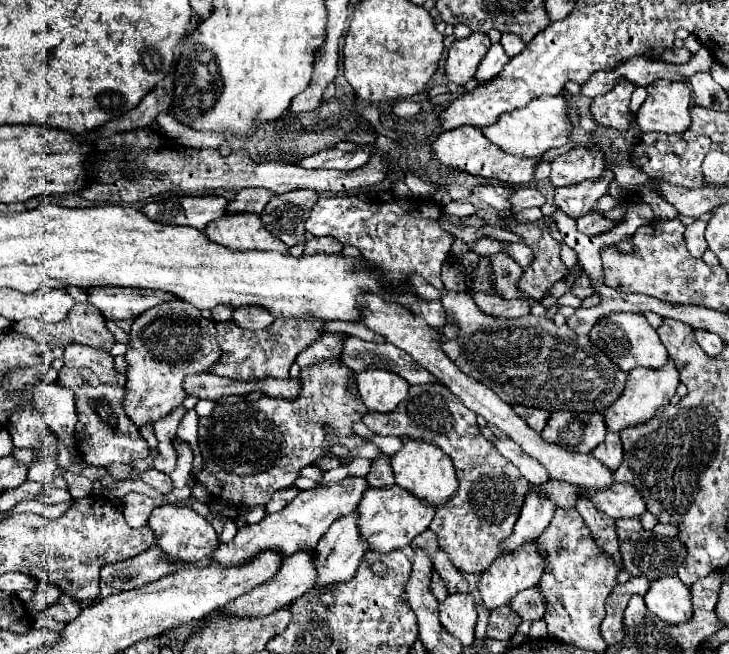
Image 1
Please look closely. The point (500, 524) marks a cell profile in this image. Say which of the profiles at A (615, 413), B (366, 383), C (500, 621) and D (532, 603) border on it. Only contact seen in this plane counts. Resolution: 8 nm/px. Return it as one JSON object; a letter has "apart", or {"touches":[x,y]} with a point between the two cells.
{"A":"apart","B":{"touches":[396,407]},"C":"apart","D":"apart"}

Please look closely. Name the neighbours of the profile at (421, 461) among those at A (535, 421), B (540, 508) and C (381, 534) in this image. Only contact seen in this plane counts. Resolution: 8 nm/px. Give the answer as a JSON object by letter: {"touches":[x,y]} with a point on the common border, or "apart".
{"A":"apart","B":"apart","C":{"touches":[415,495]}}

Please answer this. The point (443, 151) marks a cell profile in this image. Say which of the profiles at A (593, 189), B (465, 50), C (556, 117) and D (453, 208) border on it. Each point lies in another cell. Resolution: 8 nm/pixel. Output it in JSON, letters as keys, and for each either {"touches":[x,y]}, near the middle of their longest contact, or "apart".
{"A":"apart","B":"apart","C":{"touches":[507,151]},"D":"apart"}

